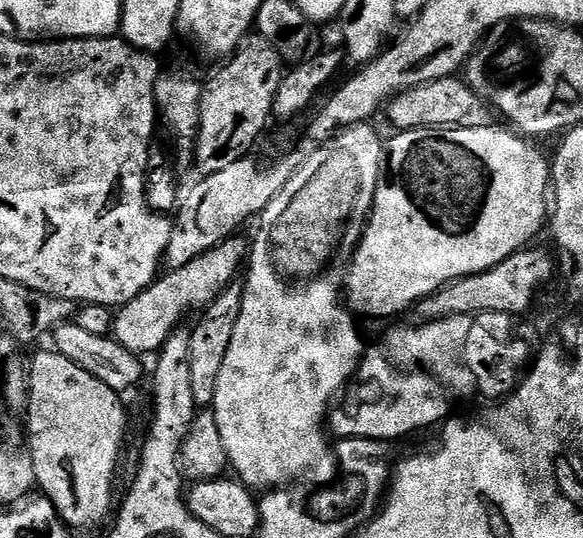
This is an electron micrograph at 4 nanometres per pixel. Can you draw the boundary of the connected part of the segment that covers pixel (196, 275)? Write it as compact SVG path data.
M231 235L216 248L194 258L189 265L165 271L146 291L123 305L114 316L114 339L126 350L137 354L159 353L173 332L181 327L183 320L180 319L187 312L199 313L216 301L226 289L233 287L235 280L232 279L236 271L245 267L250 256L249 241L244 241L241 236Z

